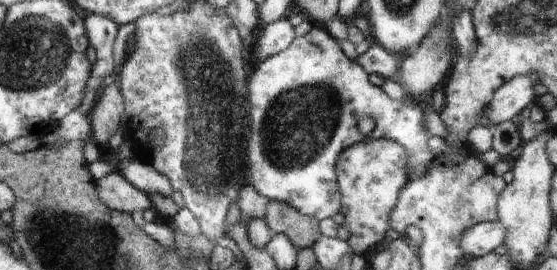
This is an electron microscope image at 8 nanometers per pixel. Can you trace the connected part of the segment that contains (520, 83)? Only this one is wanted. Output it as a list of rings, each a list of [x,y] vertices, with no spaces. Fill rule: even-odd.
[[[536,72],[508,80],[503,87],[497,90],[491,108],[489,108],[489,118],[497,124],[503,120],[511,120],[515,114],[527,108],[529,102],[537,100],[533,86],[539,82],[540,74]]]

